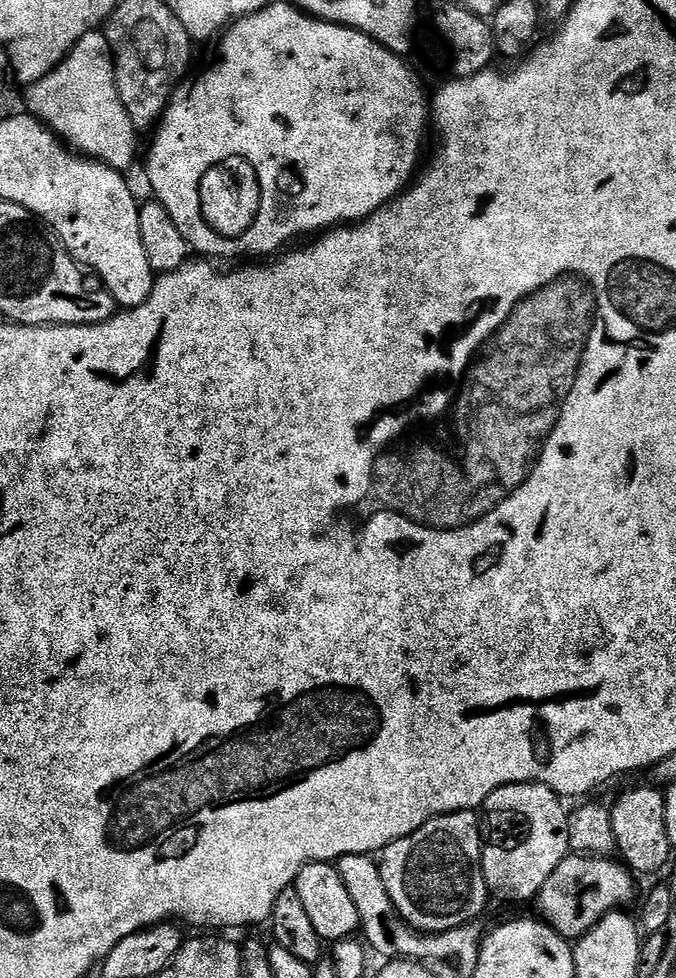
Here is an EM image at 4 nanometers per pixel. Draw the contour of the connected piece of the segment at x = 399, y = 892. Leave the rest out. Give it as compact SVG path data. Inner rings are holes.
M475 811L434 816L418 830L414 830L414 834L389 844L378 863L382 882L386 882L386 890L400 917L420 932L445 932L475 921L479 917L476 915L483 910L484 903L490 900L488 884L484 881L484 871L480 865L481 847L482 824Z

